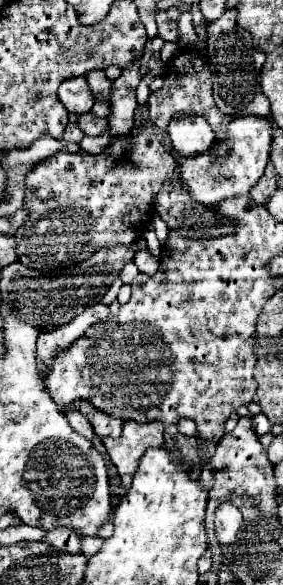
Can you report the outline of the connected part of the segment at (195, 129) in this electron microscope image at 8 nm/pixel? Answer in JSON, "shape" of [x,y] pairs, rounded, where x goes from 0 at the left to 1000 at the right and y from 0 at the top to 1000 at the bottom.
{"shape":[[[629,198],[601,205],[594,229],[622,260],[657,267],[693,267],[756,246],[756,226],[742,212],[707,198]]]}

